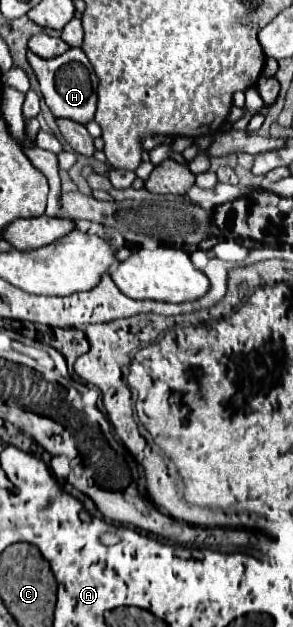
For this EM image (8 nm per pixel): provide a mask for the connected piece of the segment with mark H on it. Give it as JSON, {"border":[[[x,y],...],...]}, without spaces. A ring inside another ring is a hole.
{"border":[[[69,48],[65,54],[61,54],[57,58],[49,58],[49,60],[39,58],[33,52],[27,52],[27,58],[41,84],[41,94],[45,98],[45,104],[49,106],[49,110],[53,112],[55,118],[69,118],[79,124],[87,124],[95,118],[97,76],[81,48]]]}

